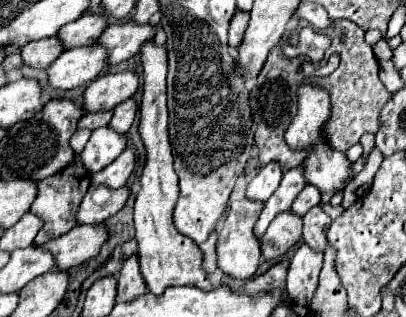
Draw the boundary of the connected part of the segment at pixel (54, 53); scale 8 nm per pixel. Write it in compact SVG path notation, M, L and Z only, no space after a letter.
M48 37L48 39L40 39L40 41L32 41L28 45L22 47L22 59L26 65L30 67L48 67L56 61L56 57L64 53L64 45L60 43L60 39Z

